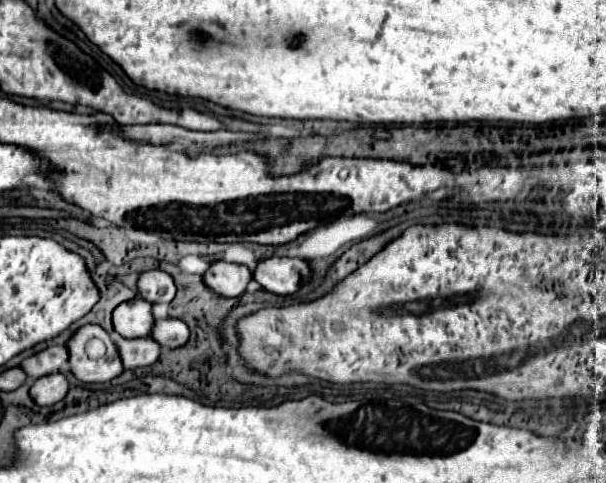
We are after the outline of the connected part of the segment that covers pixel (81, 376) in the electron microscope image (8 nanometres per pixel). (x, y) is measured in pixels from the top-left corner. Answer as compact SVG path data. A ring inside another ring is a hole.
M84 325L80 327L68 341L68 351L70 351L70 365L72 373L76 375L78 381L82 383L106 383L114 377L118 377L124 371L120 353L116 343L112 341L110 333L104 331L100 325ZM90 339L102 339L106 345L106 353L100 359L90 359L84 351L86 343Z

